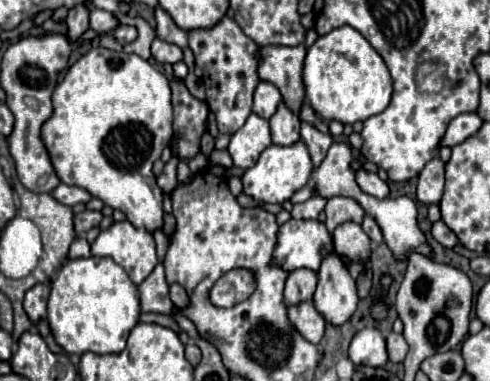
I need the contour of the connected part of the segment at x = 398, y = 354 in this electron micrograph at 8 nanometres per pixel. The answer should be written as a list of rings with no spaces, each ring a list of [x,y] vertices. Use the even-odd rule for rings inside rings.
[[[390,332],[388,338],[386,338],[386,344],[388,344],[388,358],[390,358],[390,362],[402,362],[406,358],[408,344],[406,344],[402,334]]]

